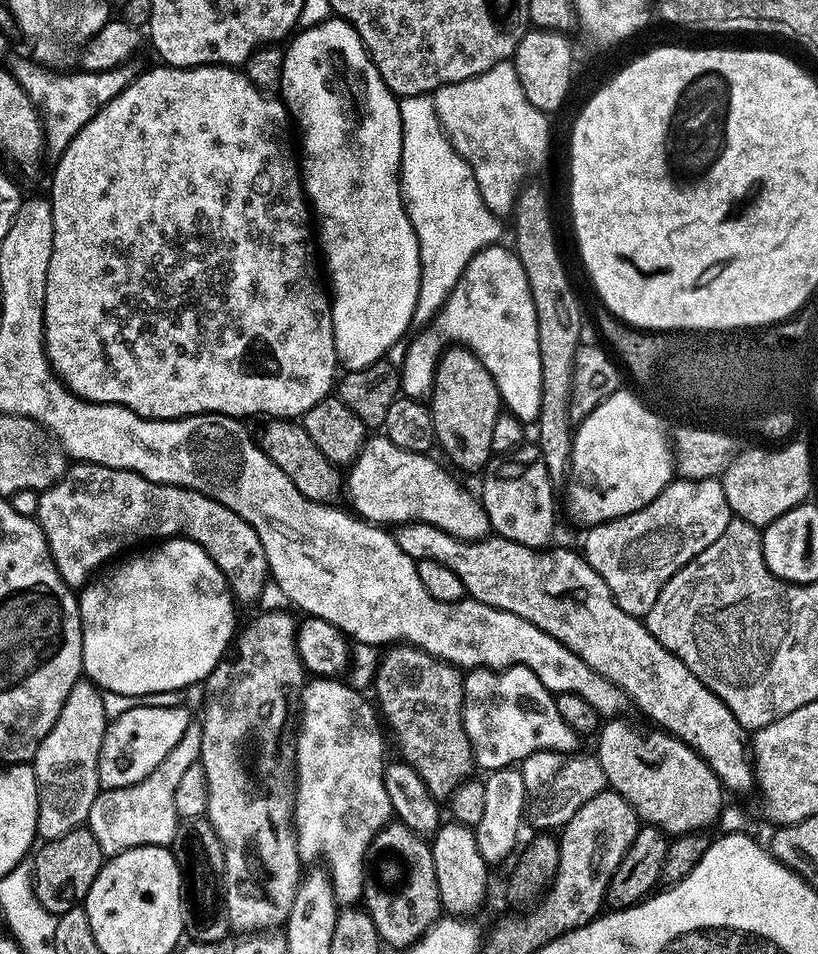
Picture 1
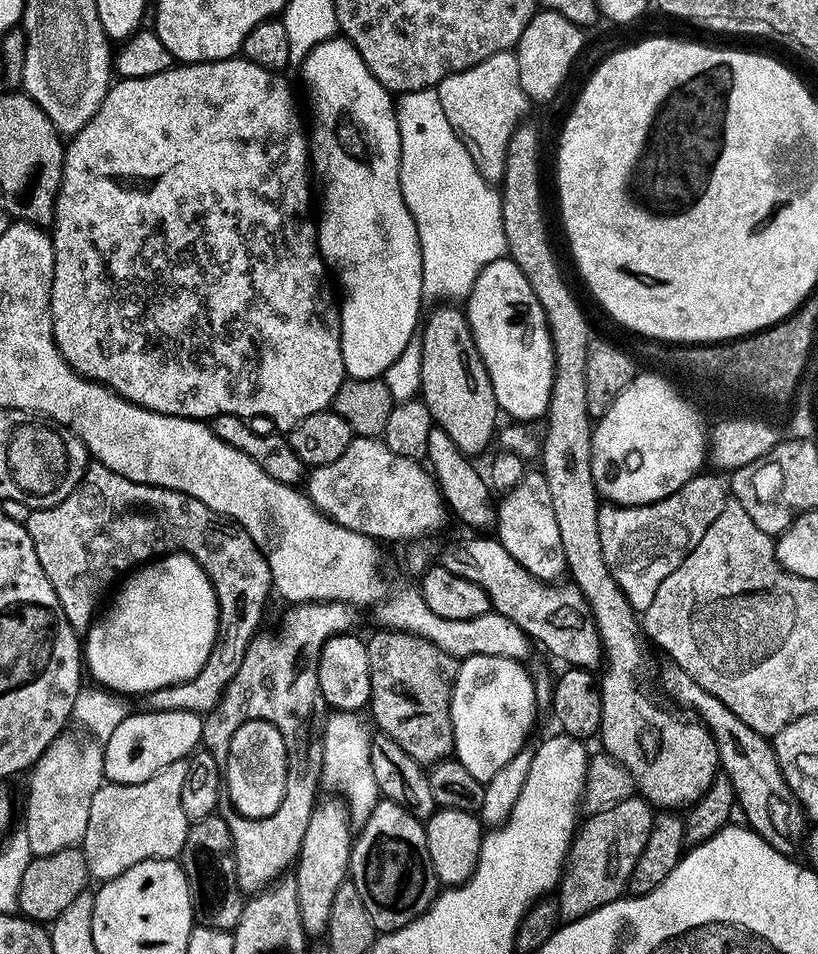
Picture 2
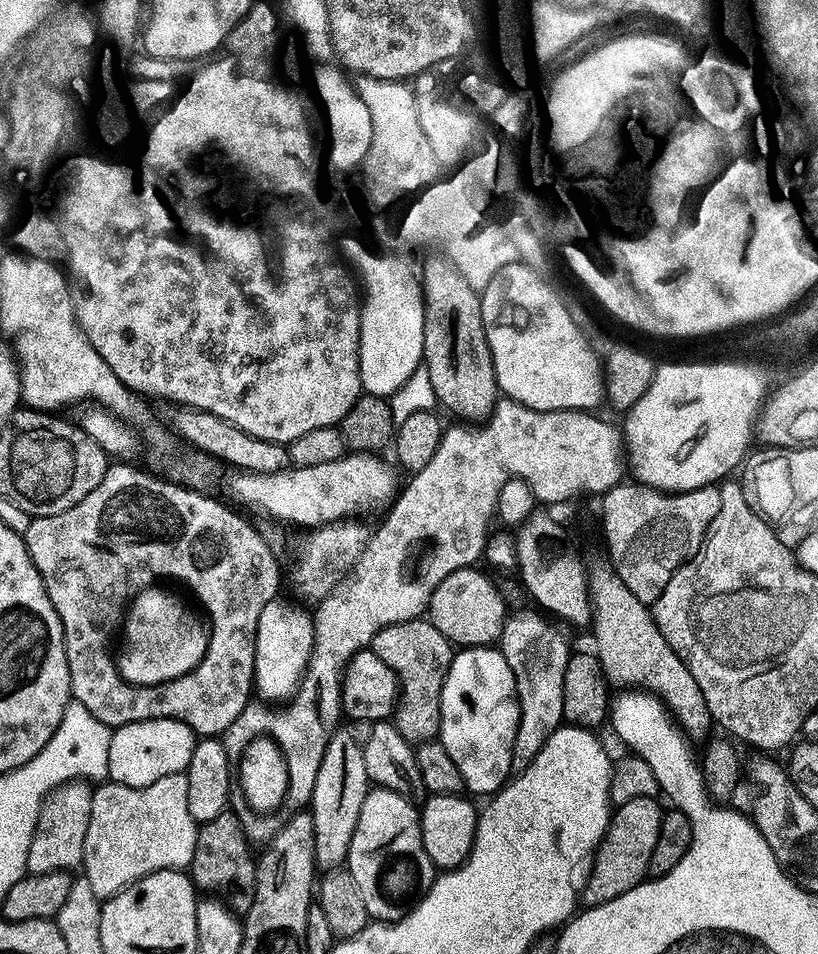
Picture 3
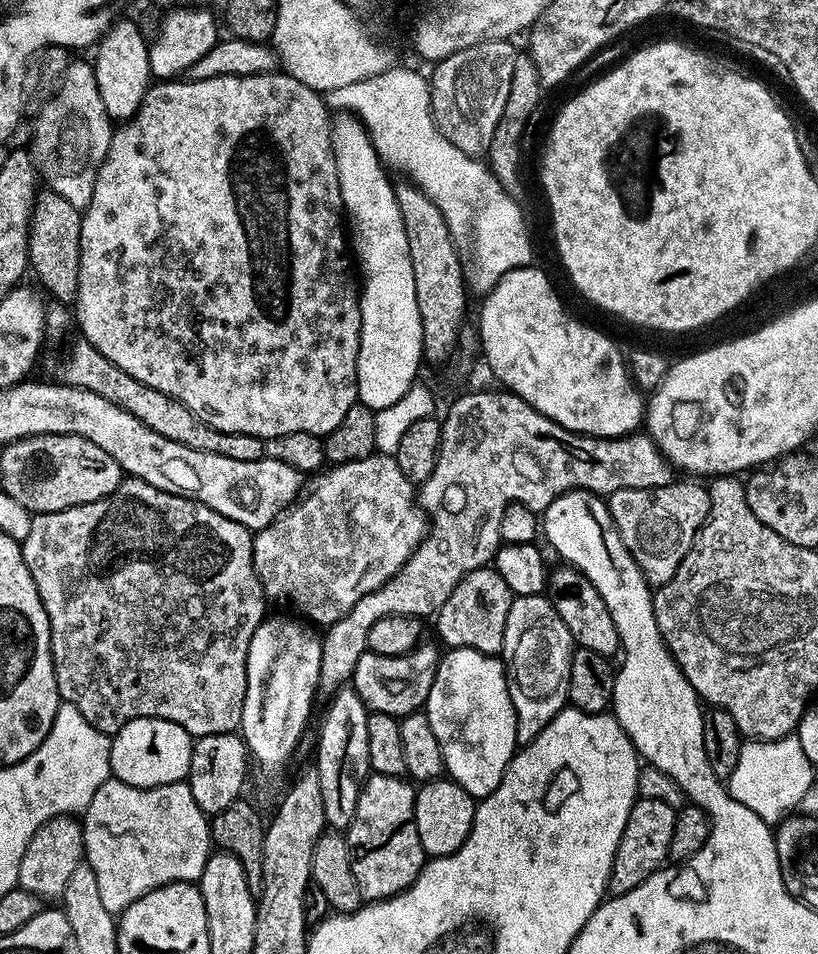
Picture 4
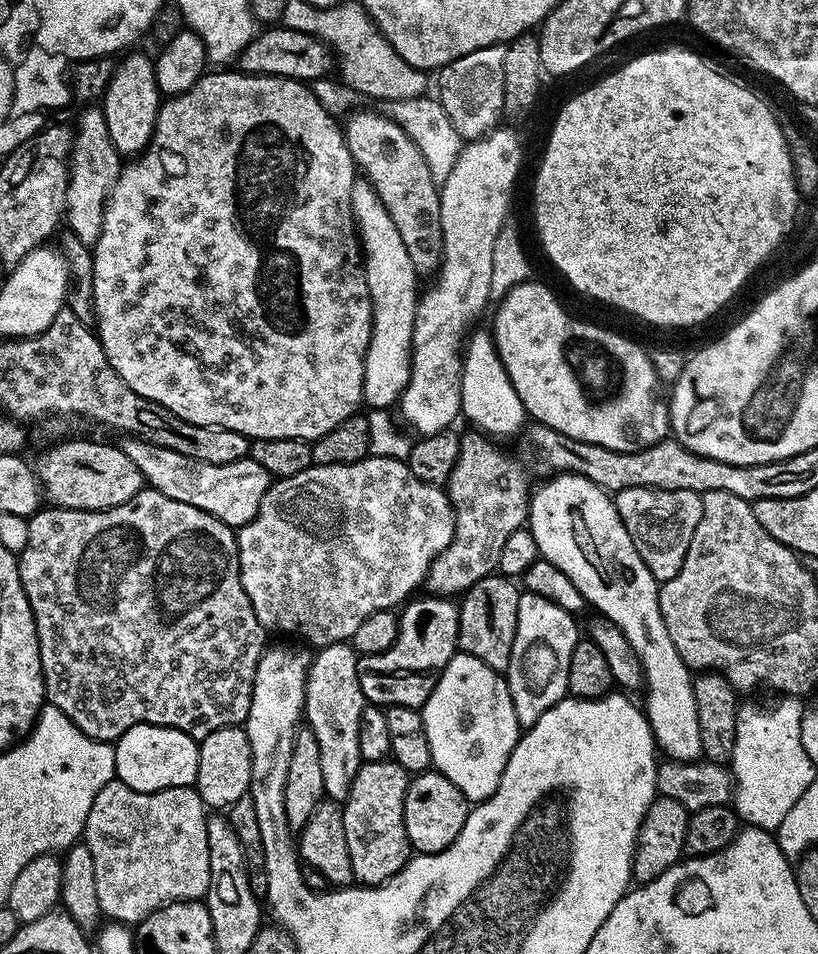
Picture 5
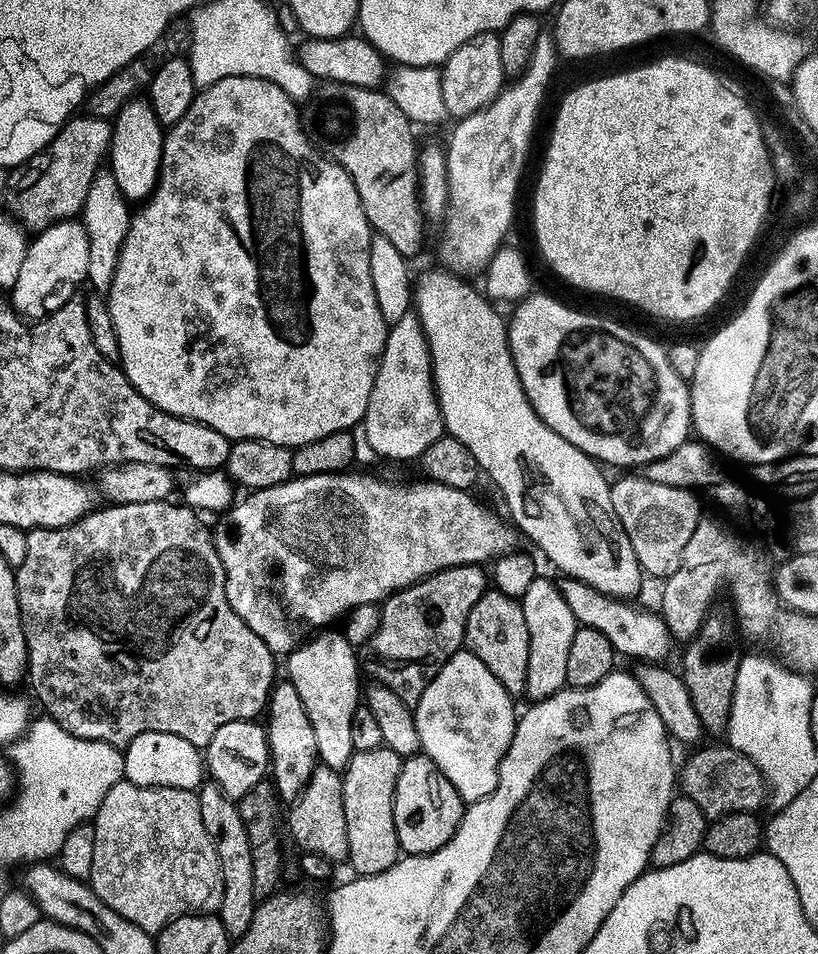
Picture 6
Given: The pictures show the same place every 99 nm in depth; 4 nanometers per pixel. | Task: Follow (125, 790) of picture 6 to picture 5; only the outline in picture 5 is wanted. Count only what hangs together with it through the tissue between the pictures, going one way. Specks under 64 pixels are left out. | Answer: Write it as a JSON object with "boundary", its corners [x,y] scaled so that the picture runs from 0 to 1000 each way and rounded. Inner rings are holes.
{"boundary":[[[138,820],[125,824],[115,836],[115,845],[110,845],[110,853],[105,857],[100,883],[110,891],[110,899],[115,899],[115,930],[120,933],[120,950],[123,957],[133,965],[145,966],[158,971],[165,971],[172,964],[177,964],[185,956],[199,952],[202,948],[210,948],[215,943],[243,943],[248,944],[254,937],[257,929],[257,887],[252,878],[252,862],[256,852],[247,841],[247,836],[240,831],[238,825],[232,826],[204,826],[192,830],[170,830],[159,828],[159,824],[145,820]]]}

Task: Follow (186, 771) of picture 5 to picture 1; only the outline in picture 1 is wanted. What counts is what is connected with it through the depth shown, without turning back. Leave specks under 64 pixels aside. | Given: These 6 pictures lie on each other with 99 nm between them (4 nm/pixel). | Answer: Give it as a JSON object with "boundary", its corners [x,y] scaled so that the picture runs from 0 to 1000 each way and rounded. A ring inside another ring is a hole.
{"boundary":[[[169,740],[149,748],[136,752],[130,769],[125,774],[125,784],[120,790],[120,816],[123,827],[153,826],[174,820],[203,795],[218,774],[232,758],[230,746],[222,740],[194,742],[193,740]]]}

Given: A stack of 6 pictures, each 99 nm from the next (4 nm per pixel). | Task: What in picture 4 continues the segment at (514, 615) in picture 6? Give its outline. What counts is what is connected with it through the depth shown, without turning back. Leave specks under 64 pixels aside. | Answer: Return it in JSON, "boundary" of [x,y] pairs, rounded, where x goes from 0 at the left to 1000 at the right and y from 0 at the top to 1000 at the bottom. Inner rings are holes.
{"boundary":[[[601,593],[584,597],[575,597],[548,621],[543,634],[531,647],[533,662],[548,674],[549,680],[573,679],[584,681],[595,688],[615,684],[619,669],[619,644],[623,644],[623,635],[628,622],[615,609],[614,603]]]}

